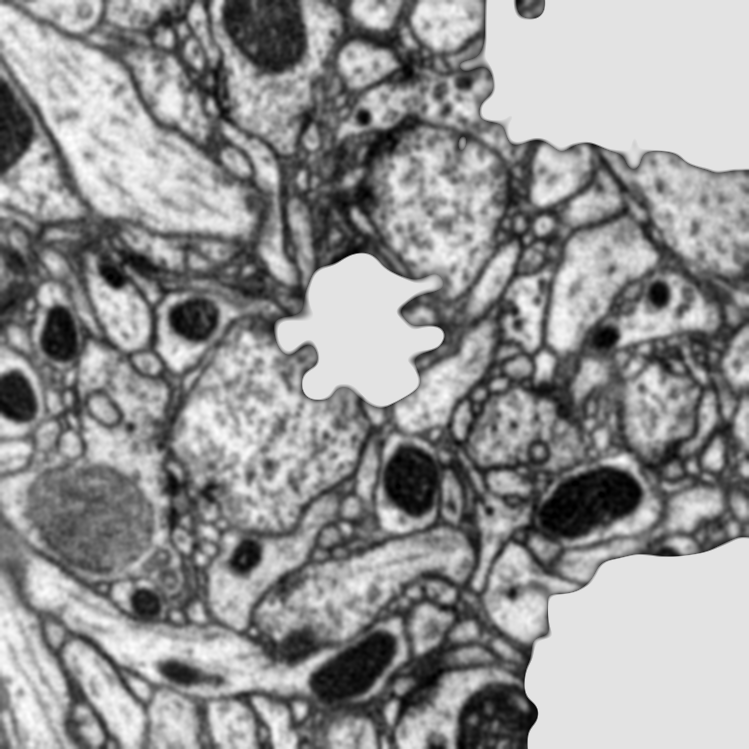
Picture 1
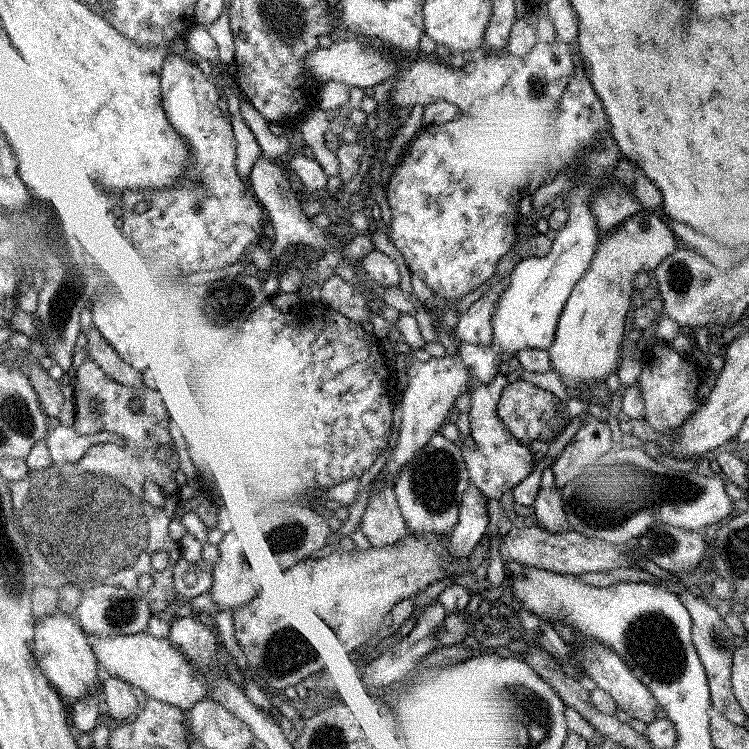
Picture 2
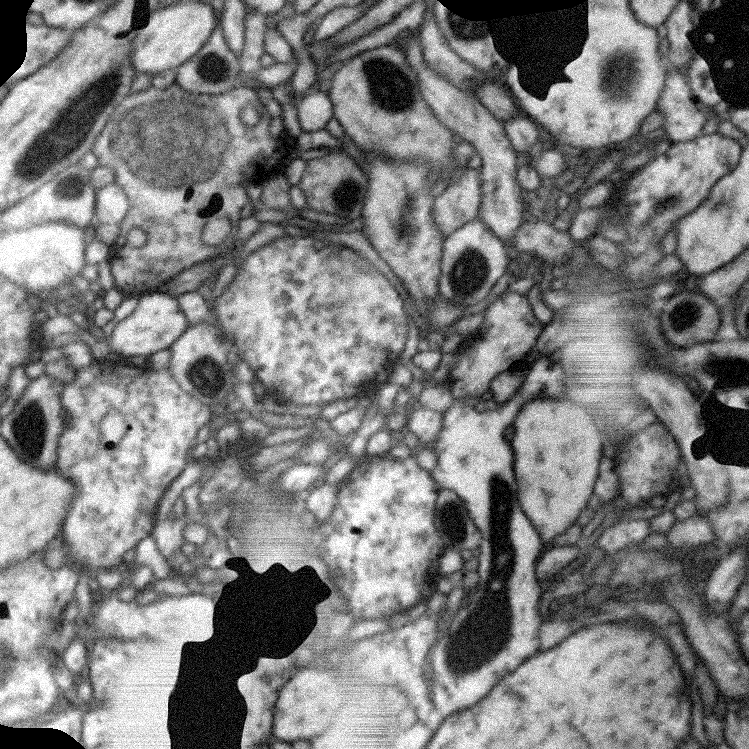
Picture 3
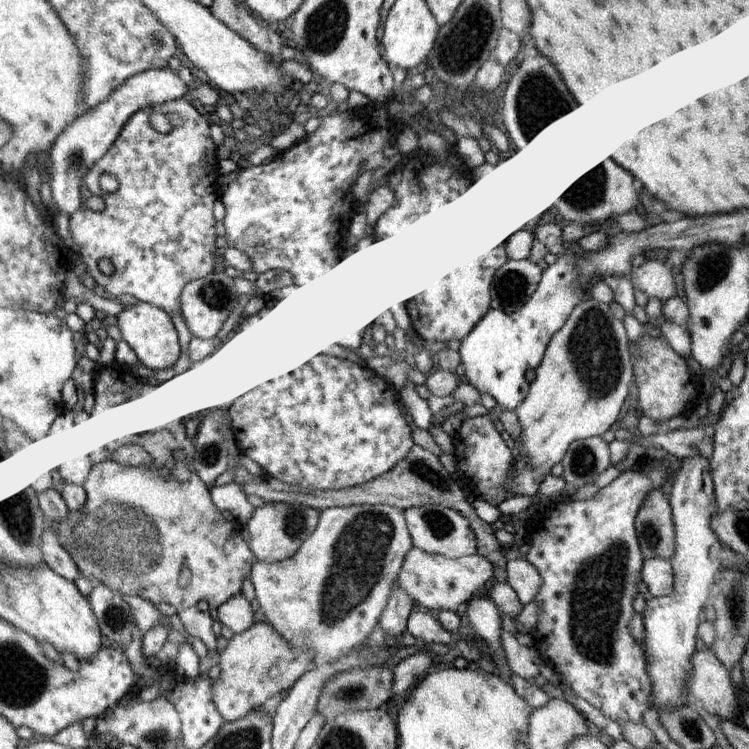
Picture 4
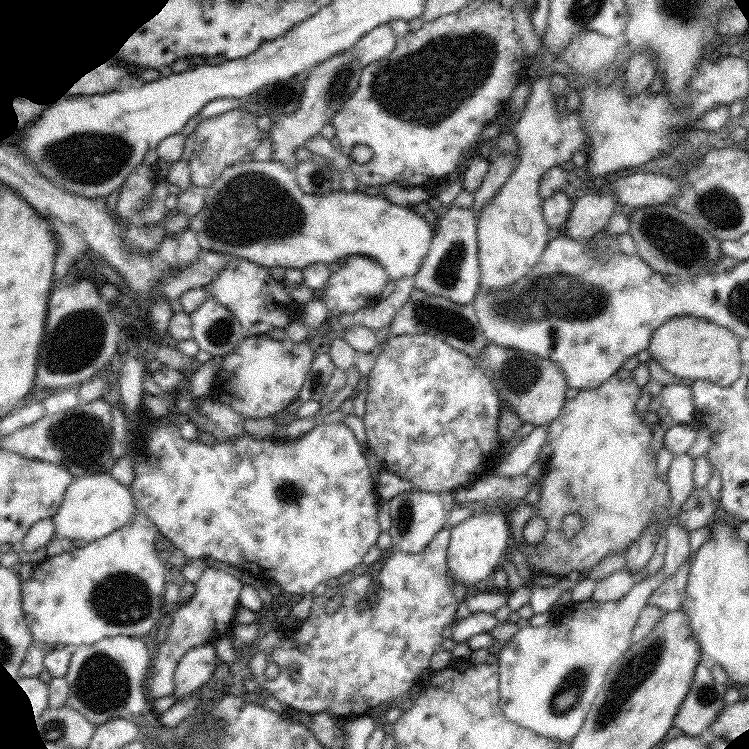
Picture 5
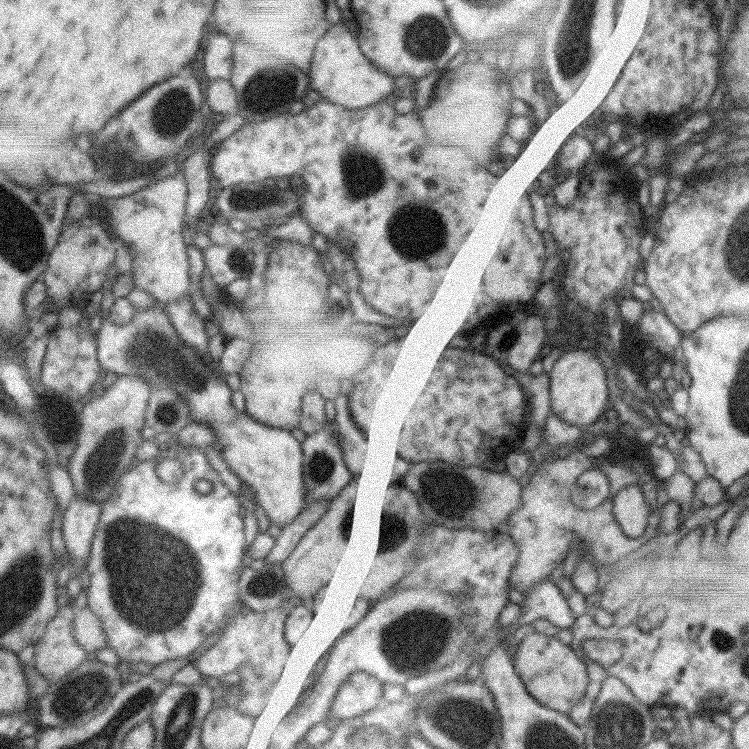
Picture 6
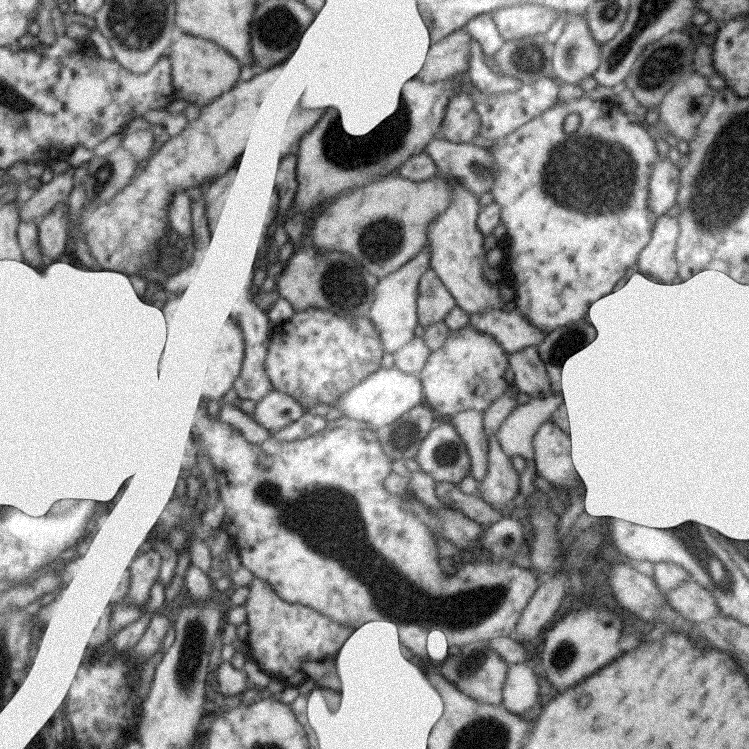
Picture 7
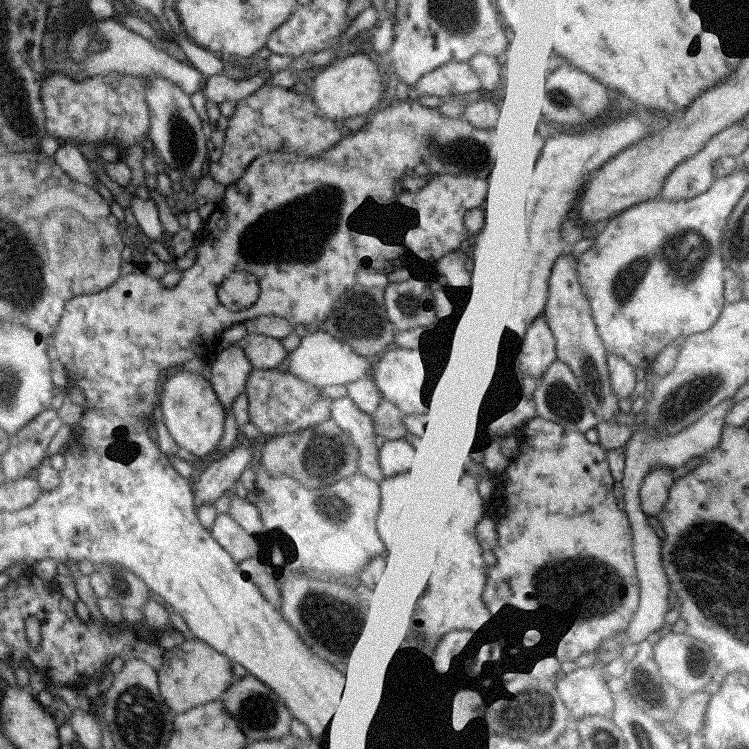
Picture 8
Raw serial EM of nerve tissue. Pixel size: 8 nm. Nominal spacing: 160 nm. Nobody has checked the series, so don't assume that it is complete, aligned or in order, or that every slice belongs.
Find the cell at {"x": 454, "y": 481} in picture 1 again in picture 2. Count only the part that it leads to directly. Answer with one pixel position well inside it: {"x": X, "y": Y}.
{"x": 467, "y": 535}

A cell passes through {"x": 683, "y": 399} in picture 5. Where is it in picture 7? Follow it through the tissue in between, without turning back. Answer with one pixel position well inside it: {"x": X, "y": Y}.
{"x": 252, "y": 383}

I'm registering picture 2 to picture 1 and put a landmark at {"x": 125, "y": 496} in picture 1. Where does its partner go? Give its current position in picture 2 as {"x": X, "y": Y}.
{"x": 116, "y": 502}

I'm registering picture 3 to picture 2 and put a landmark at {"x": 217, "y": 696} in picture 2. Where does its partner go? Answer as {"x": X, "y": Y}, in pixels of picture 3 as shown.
{"x": 347, "y": 28}

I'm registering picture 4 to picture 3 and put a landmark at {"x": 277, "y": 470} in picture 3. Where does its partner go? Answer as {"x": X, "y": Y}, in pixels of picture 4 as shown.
{"x": 305, "y": 229}

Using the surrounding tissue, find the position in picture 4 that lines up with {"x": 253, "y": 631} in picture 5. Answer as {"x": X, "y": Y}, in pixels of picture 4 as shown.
{"x": 219, "y": 127}

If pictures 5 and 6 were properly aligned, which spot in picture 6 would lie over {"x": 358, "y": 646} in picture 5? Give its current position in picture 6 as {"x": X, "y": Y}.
{"x": 601, "y": 220}

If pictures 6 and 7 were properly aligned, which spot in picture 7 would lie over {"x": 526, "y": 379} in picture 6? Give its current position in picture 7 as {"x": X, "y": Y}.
{"x": 254, "y": 385}

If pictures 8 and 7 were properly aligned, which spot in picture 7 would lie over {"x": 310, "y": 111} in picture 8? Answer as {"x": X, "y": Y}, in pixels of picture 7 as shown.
{"x": 335, "y": 642}

